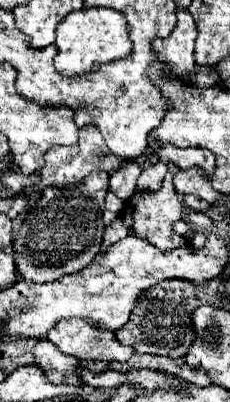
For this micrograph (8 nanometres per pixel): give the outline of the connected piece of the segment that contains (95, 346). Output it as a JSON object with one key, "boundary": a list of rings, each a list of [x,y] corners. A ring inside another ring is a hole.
{"boundary":[[[68,318],[68,320],[60,320],[50,332],[48,332],[48,340],[58,346],[64,354],[76,356],[78,360],[104,360],[104,362],[124,362],[130,360],[130,356],[134,354],[132,348],[122,346],[116,338],[114,332],[104,330],[96,324],[92,324],[92,320],[84,320],[84,318]]]}

